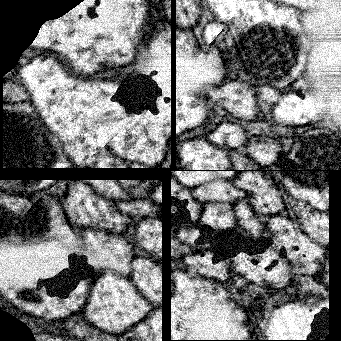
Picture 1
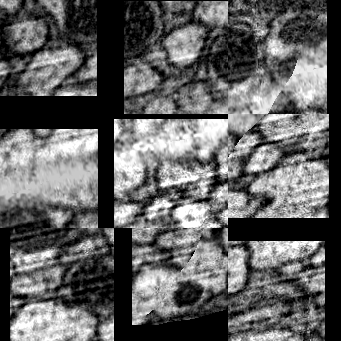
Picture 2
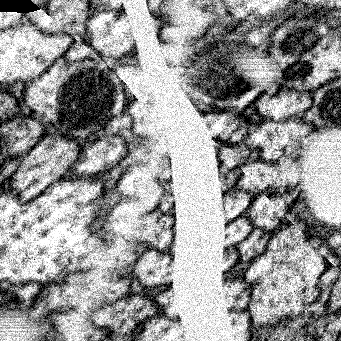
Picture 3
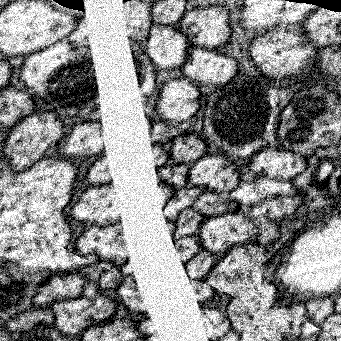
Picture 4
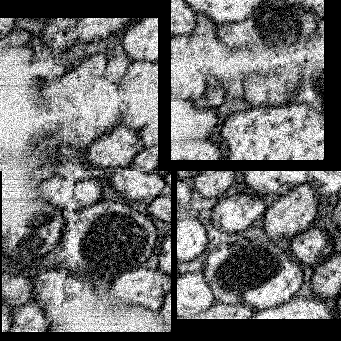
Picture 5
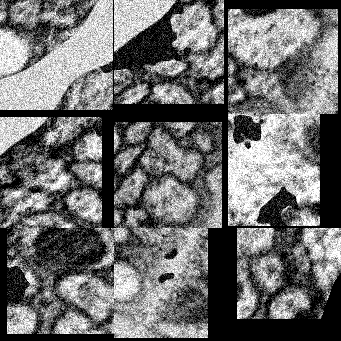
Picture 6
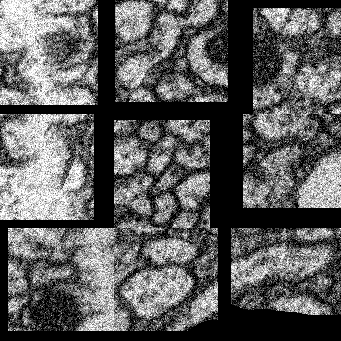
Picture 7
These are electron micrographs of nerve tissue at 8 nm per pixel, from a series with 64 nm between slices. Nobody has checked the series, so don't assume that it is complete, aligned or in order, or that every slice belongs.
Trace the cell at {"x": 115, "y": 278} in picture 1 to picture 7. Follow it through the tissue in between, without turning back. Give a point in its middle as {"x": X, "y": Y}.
{"x": 152, "y": 293}

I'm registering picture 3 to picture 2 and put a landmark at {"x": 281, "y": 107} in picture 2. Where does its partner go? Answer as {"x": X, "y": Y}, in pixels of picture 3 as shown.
{"x": 257, "y": 155}

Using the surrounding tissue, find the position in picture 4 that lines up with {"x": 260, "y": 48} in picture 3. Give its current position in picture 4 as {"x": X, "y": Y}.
{"x": 277, "y": 101}

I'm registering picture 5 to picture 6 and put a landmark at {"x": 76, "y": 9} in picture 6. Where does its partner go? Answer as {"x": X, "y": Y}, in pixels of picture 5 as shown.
{"x": 78, "y": 59}

